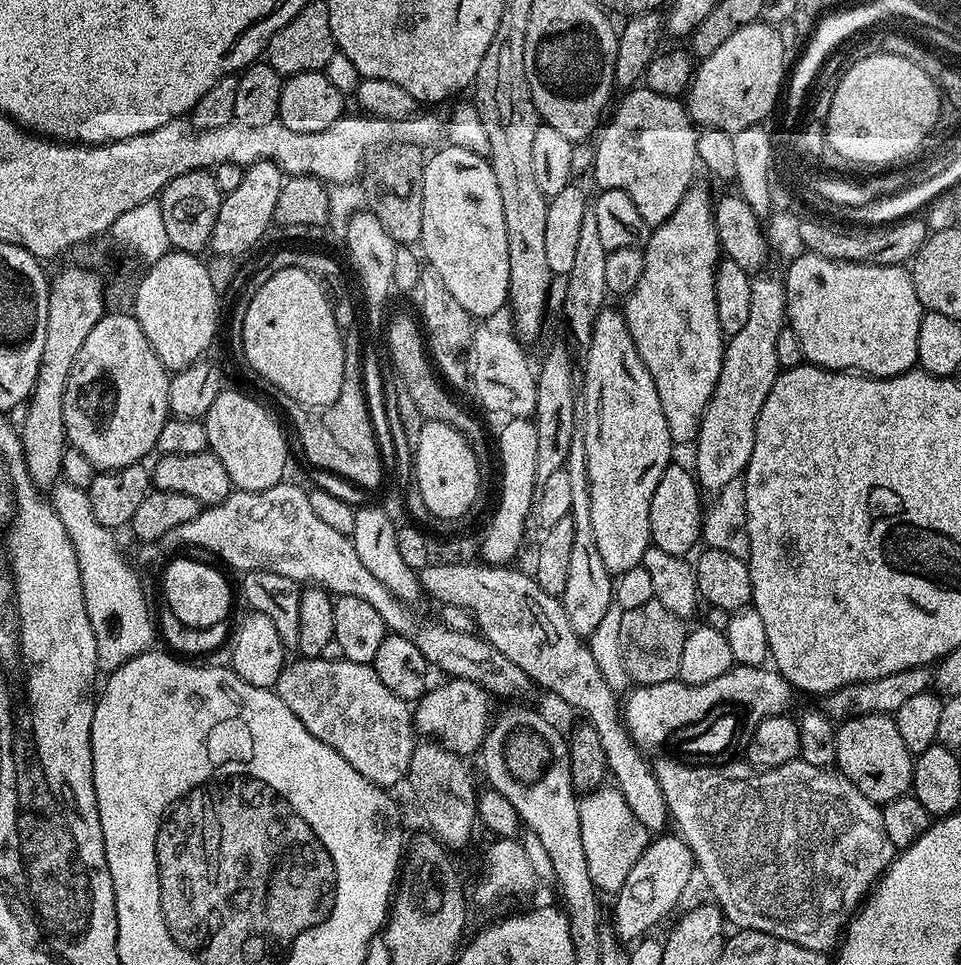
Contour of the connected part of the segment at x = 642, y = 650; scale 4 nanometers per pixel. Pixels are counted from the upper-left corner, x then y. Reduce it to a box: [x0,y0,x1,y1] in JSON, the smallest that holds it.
[619,598,687,687]

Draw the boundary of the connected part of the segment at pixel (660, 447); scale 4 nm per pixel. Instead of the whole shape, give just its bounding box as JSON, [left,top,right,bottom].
[582,306,674,574]

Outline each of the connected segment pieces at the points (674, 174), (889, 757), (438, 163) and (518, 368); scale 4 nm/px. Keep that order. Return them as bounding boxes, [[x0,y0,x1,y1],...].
[[591,86,698,229],[836,714,914,806],[419,144,508,318],[470,327,536,418]]

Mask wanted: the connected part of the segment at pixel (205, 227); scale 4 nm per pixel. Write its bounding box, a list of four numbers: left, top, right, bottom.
[158,170,222,253]

